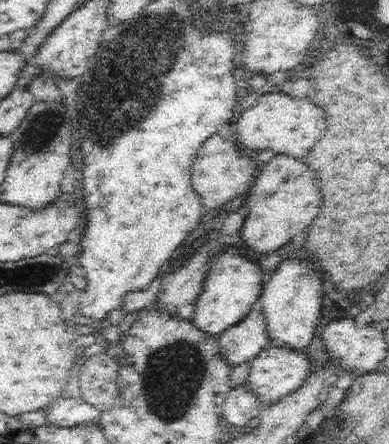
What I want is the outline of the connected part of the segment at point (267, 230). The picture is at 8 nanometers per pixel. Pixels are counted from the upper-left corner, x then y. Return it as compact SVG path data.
M276 153L267 163L260 164L258 176L253 182L245 206L248 214L241 233L245 246L252 252L272 253L286 244L298 230L308 226L322 206L320 178L302 158L291 154Z

